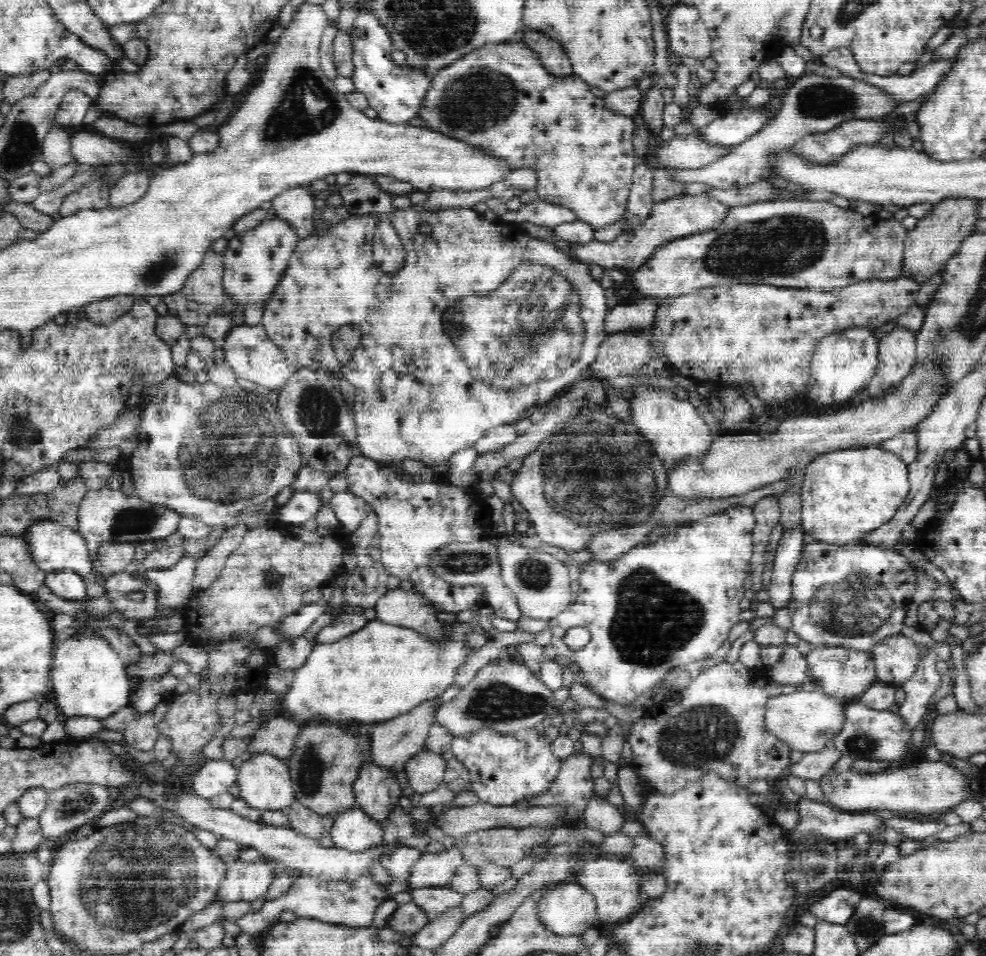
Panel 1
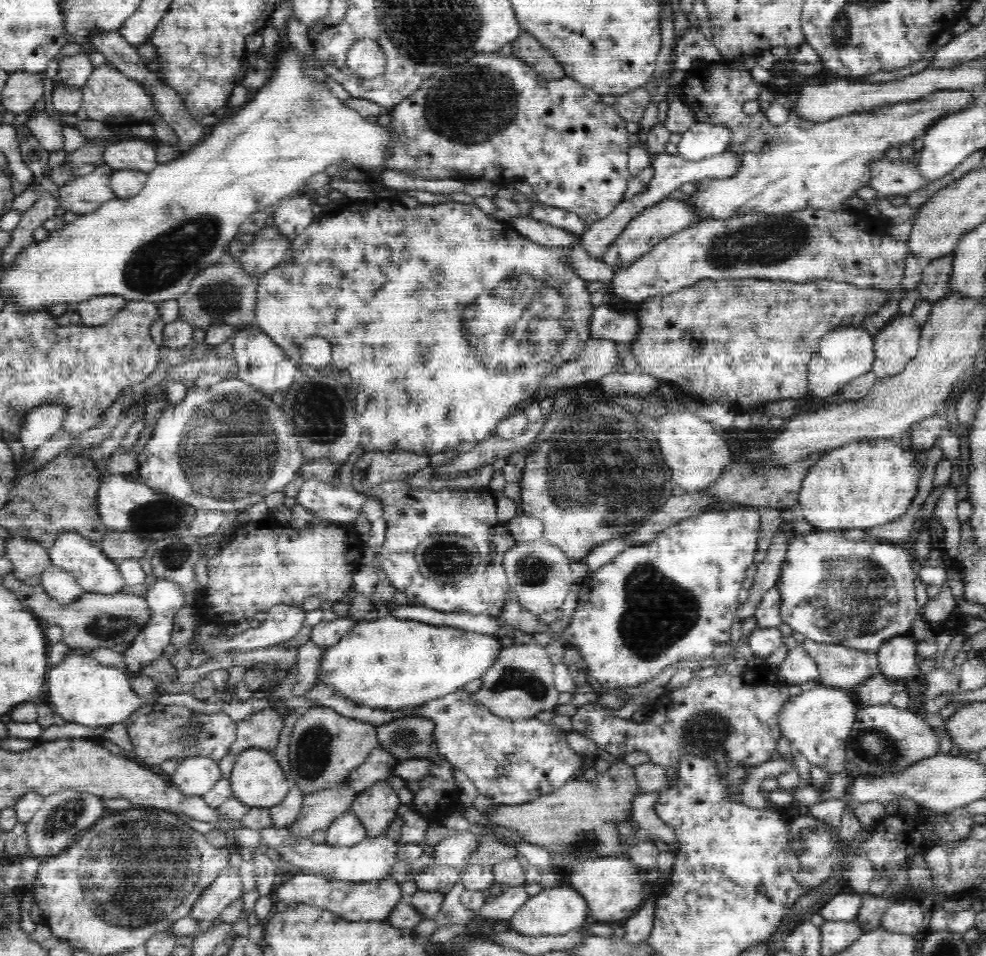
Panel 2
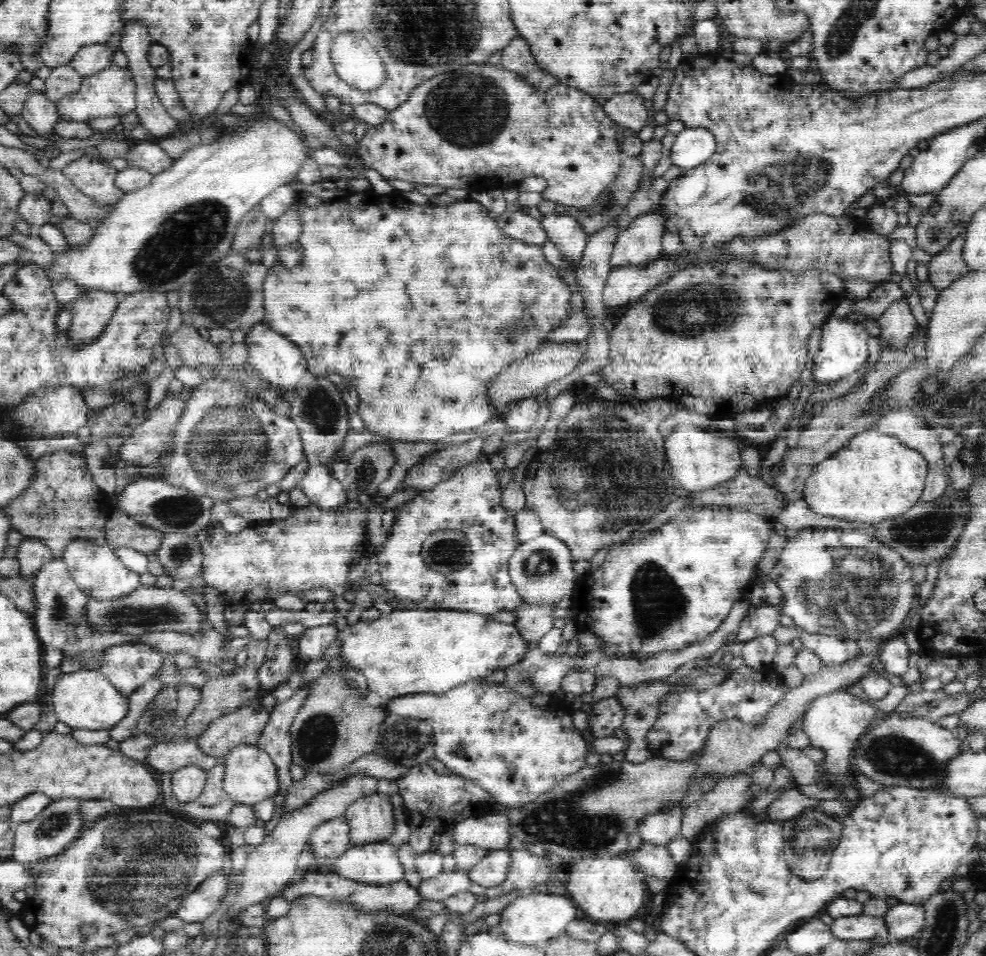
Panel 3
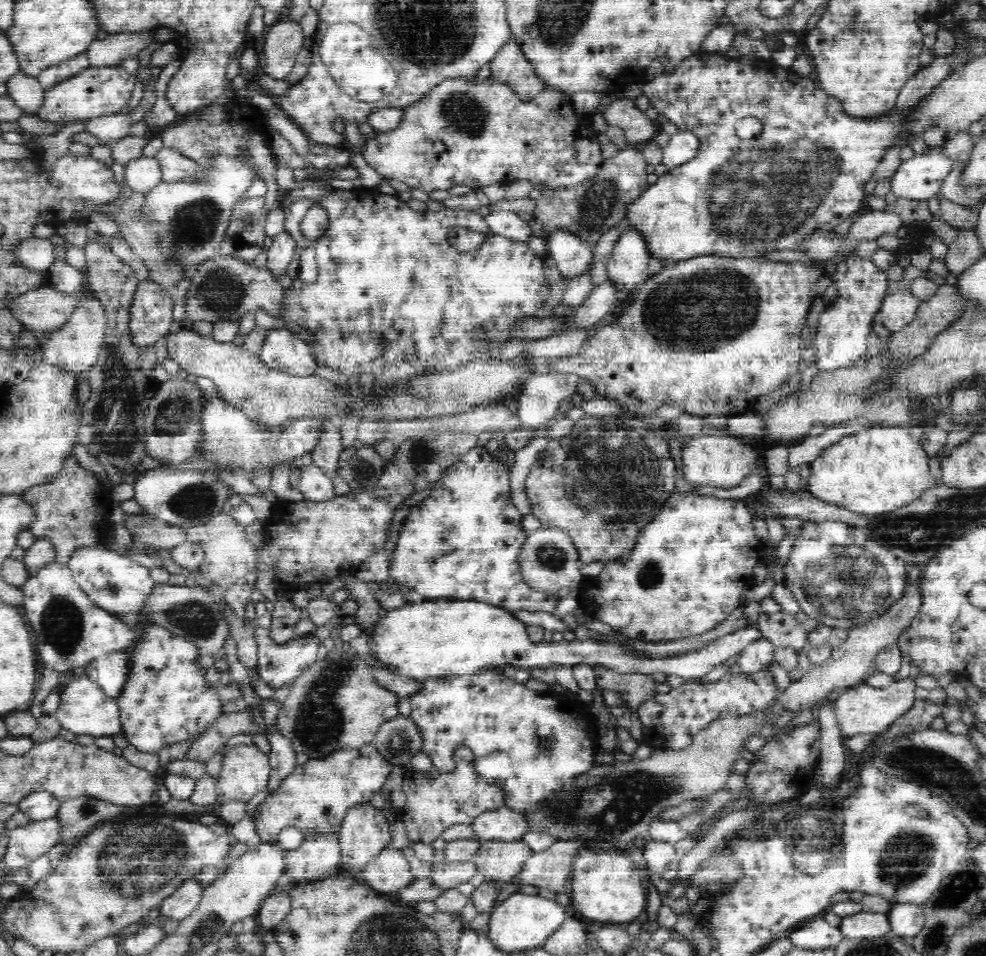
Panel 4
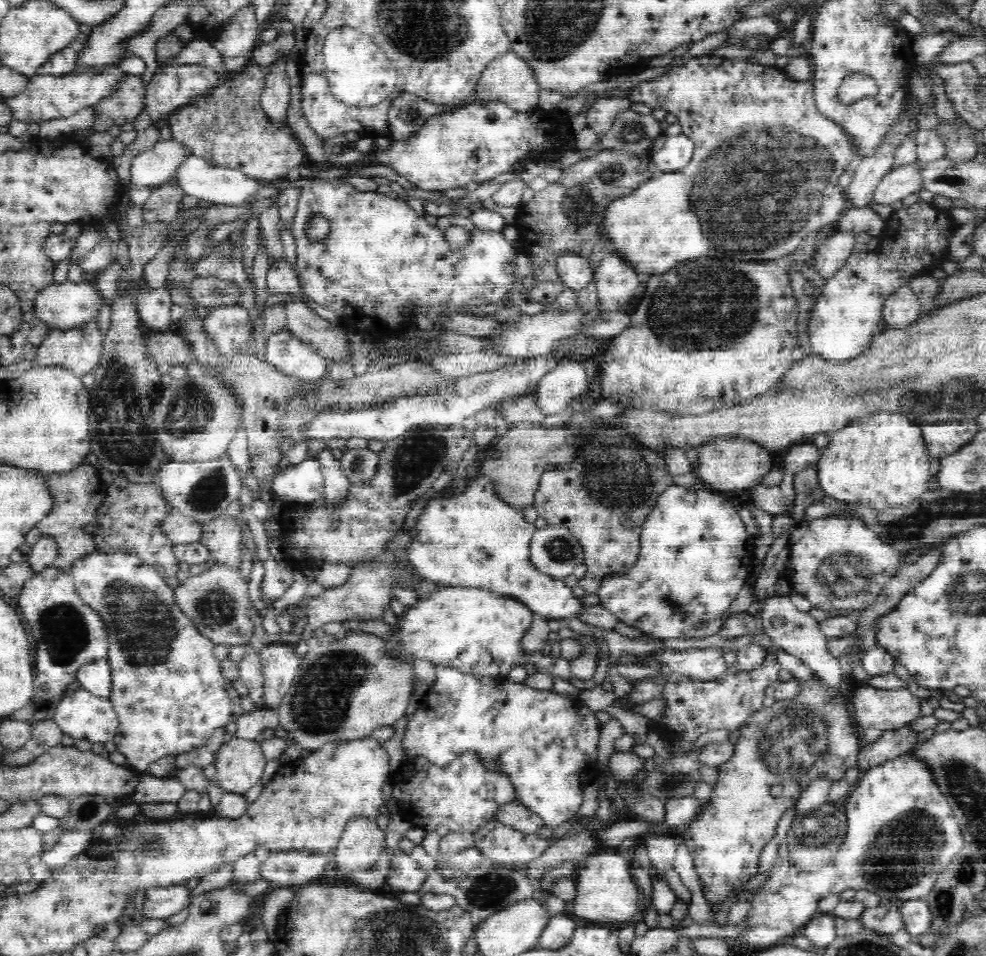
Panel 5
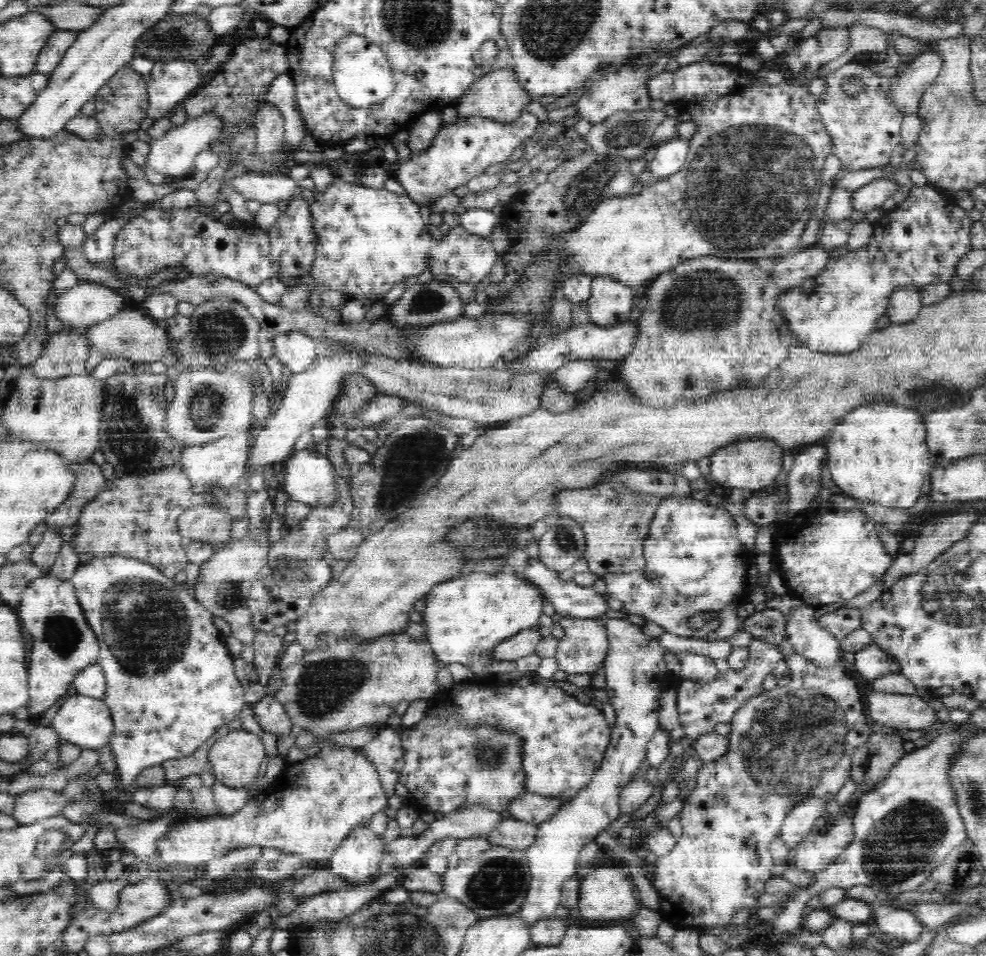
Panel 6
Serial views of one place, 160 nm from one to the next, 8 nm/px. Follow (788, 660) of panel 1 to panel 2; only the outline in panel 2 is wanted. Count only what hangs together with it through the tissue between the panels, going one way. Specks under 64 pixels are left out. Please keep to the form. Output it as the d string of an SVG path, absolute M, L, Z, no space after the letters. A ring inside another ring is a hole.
M803 645L790 649L779 669L770 673L789 685L800 685L808 680L818 682L819 678L817 662L804 650Z

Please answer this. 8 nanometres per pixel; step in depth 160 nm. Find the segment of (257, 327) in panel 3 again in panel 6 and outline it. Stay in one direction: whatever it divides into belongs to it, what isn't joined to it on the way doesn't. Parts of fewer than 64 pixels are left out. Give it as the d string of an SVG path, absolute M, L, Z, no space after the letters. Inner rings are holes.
M290 331L272 338L275 354L291 373L304 372L316 360L316 342L302 331Z

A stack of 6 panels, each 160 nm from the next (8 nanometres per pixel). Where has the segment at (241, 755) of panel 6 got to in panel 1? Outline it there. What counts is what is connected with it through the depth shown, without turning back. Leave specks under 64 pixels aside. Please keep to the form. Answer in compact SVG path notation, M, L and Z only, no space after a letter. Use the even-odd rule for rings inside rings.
M256 753L238 768L235 782L238 784L239 796L252 808L266 810L283 810L294 802L295 792L290 778L290 769L283 759L273 754Z

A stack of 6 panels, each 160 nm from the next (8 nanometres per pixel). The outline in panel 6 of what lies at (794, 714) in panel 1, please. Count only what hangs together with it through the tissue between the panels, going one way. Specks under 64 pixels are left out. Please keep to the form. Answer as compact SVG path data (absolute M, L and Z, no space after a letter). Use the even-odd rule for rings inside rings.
M873 690L867 699L869 718L876 727L922 730L938 720L936 710L916 694L886 694Z

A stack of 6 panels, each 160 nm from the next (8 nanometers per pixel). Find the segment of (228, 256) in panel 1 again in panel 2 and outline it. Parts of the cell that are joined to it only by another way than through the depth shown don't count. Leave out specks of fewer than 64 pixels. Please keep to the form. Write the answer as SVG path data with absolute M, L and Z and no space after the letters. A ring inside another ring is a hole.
M275 226L264 227L254 234L254 240L245 244L238 259L244 272L260 279L268 270L276 268L288 255L291 240L278 232Z

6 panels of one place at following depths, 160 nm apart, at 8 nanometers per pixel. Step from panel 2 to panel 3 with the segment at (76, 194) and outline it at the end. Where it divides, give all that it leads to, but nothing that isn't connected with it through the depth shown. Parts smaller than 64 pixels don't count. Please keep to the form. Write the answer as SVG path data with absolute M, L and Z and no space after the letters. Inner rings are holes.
M86 156L70 162L60 170L60 174L78 190L101 202L117 203L126 194L116 183L117 169Z

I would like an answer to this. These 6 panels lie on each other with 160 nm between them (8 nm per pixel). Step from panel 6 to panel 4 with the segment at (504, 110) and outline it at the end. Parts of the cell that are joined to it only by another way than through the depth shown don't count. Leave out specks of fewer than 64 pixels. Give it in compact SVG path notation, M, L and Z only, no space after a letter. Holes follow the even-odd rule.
M514 42L505 44L489 63L490 76L487 80L506 86L520 102L534 100L545 88L532 63Z

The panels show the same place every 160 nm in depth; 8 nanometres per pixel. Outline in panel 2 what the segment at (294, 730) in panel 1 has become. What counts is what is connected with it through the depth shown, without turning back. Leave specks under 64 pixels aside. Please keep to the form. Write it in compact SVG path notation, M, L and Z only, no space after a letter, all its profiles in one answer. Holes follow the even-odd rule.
M263 708L256 716L237 724L232 752L240 754L246 748L256 747L273 752L278 744L278 736L284 728L283 716L273 708Z

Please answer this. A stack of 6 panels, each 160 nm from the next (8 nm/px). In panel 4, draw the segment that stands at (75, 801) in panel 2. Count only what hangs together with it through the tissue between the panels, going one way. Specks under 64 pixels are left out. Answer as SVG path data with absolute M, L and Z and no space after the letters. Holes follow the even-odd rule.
M54 817L39 821L32 820L27 825L9 830L6 838L4 862L12 870L26 867L60 841L58 819Z

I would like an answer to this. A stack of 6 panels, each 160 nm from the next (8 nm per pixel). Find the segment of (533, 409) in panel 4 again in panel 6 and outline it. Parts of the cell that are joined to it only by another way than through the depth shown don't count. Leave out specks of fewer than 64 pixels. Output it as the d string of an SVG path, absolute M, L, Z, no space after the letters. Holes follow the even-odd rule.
M574 358L564 362L551 374L551 380L563 384L564 390L581 391L588 380L605 370L600 366L600 358Z

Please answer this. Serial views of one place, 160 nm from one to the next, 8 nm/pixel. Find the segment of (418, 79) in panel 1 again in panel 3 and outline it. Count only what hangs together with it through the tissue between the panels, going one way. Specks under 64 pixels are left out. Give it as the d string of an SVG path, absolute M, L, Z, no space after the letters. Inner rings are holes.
M340 31L328 44L328 57L332 61L334 72L347 84L348 88L360 94L376 94L387 81L384 61L375 49L375 45L356 31Z

